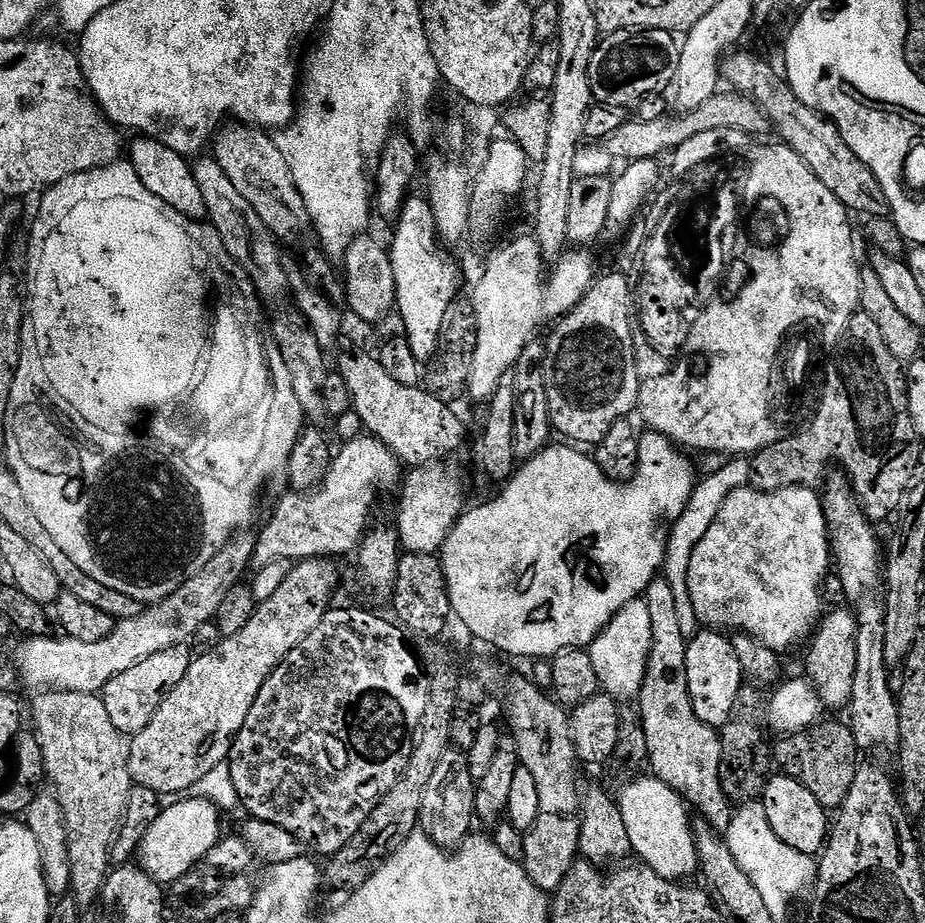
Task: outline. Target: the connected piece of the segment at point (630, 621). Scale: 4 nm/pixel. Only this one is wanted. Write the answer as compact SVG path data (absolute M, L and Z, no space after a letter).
M641 598L631 600L626 607L606 625L599 636L592 641L587 654L593 660L594 671L598 676L601 689L617 702L632 702L639 697L646 666L652 649L652 627L650 610Z

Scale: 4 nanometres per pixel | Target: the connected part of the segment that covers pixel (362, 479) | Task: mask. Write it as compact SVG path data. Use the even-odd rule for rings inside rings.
M363 434L356 436L344 449L337 451L332 458L332 465L328 467L328 473L324 483L319 485L311 494L284 496L280 505L268 520L268 525L261 530L256 540L256 554L254 557L257 565L268 564L272 560L314 560L317 558L333 558L332 556L344 556L347 552L355 553L363 543L366 533L369 531L368 511L376 504L376 495L379 492L397 491L402 480L402 461L382 441L374 435Z

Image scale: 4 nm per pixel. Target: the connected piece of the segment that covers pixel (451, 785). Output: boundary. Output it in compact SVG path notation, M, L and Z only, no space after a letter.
M459 750L442 754L442 762L434 769L434 775L422 794L419 831L424 832L441 850L455 850L468 839L473 831L476 814L476 786L468 769L468 758Z

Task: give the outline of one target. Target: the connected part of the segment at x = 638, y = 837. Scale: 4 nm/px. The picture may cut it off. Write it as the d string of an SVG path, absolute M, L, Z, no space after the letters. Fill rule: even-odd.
M637 778L618 796L632 852L640 855L644 859L641 861L654 870L654 874L673 882L687 881L687 876L696 876L700 867L693 825L688 824L689 809L670 786L655 778L644 779Z

